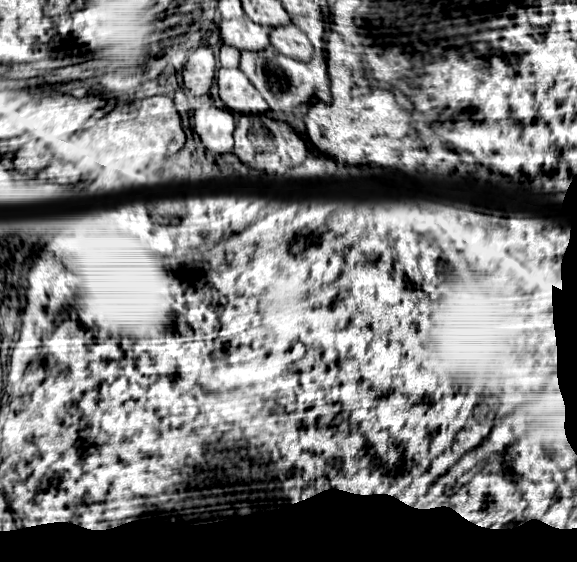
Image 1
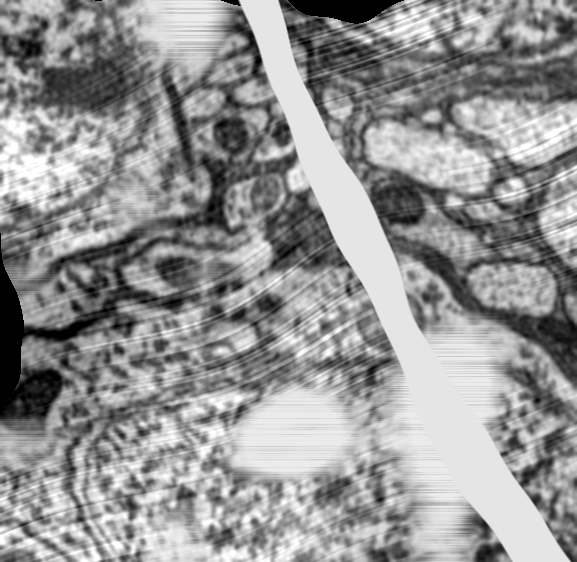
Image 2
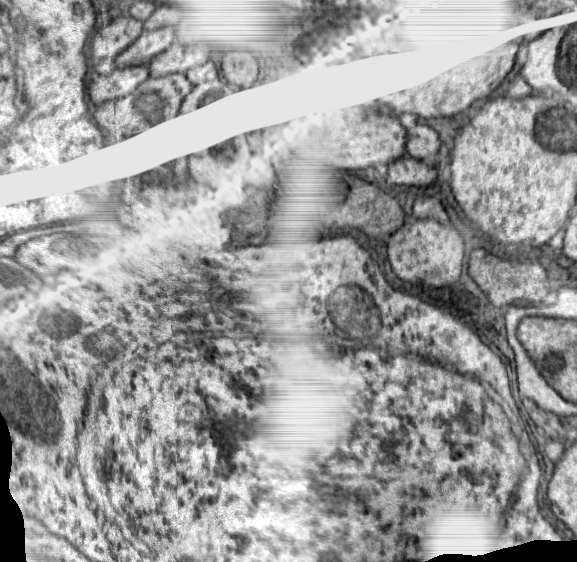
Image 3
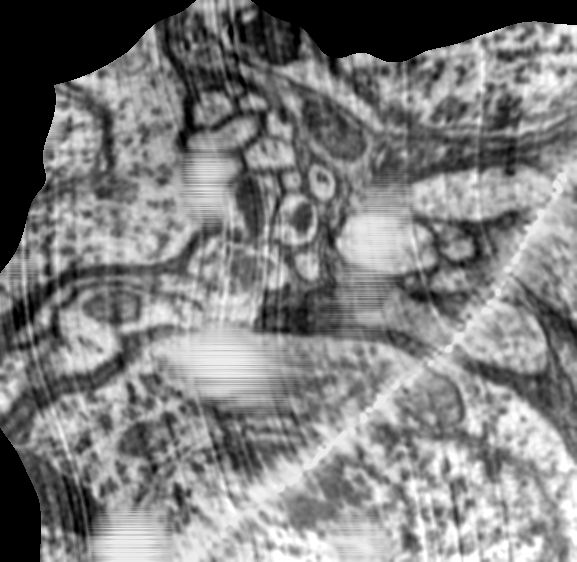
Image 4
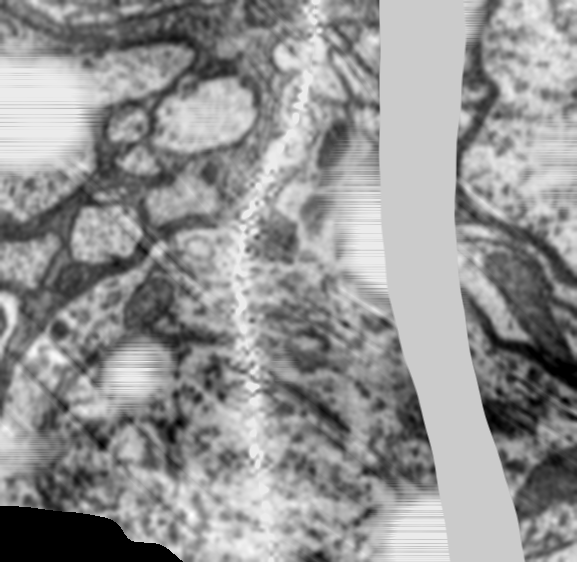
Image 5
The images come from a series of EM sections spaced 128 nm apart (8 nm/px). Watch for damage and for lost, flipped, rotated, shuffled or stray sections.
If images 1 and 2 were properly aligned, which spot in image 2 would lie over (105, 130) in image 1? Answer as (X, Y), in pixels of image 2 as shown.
(450, 141)

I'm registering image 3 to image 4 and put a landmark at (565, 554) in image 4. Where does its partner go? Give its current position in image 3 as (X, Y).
(510, 460)

